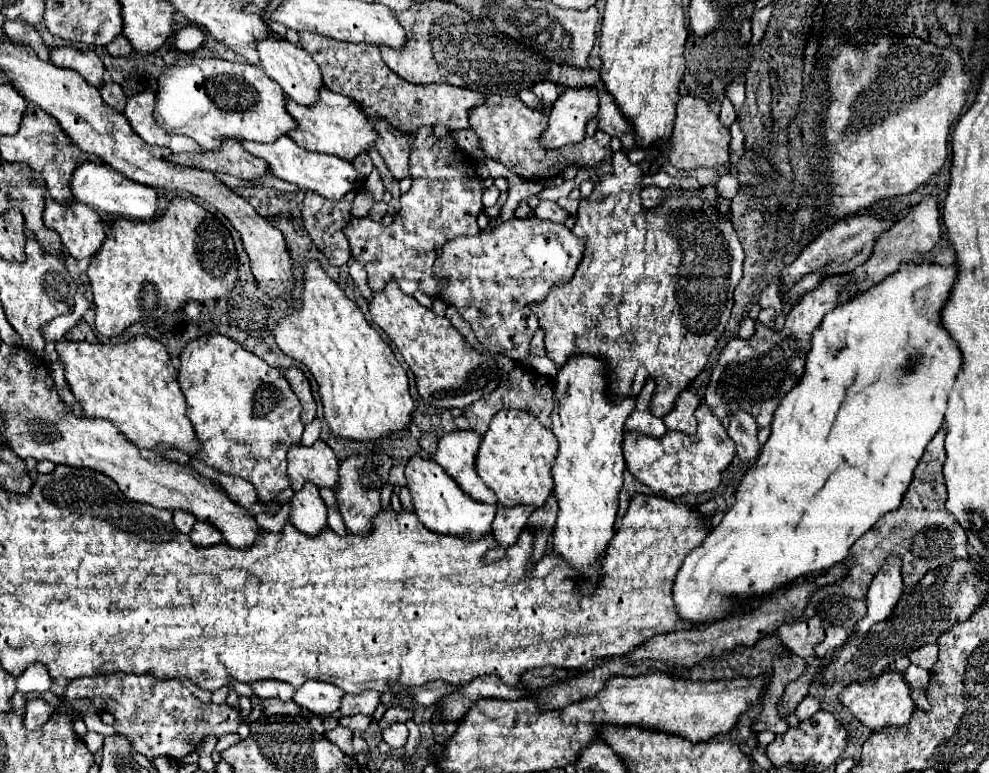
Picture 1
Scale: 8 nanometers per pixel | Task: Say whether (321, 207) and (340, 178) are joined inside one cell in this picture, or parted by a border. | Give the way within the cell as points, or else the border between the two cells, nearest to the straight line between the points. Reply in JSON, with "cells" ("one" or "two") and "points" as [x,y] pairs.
{"cells":"two","points":[[304,193],[313,191],[331,200],[341,200],[343,196],[346,196],[353,190],[358,178],[358,172],[353,168],[353,164],[350,161]]}

